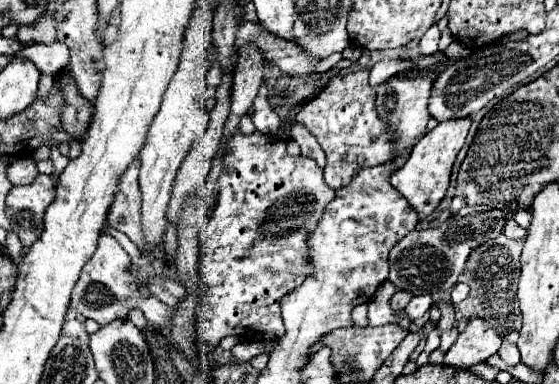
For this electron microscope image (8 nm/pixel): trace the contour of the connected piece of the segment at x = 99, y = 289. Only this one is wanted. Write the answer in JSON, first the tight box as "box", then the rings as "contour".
{"box":[70,233,174,327],"contour":[[[106,233],[100,235],[92,259],[84,265],[82,275],[74,285],[70,307],[82,313],[86,319],[94,319],[100,325],[106,325],[114,319],[124,319],[128,311],[134,307],[142,309],[148,323],[152,323],[154,327],[166,327],[174,317],[174,311],[166,303],[152,301],[140,295],[140,291],[136,289],[136,281],[130,275],[130,255],[122,249],[122,245],[112,235]]]}

